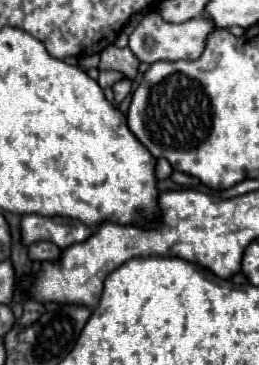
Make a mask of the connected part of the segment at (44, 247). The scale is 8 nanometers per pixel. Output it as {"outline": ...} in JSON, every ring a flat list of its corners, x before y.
{"outline":[[35,242,29,246,29,258,31,260,57,260,59,258,59,248,53,242]]}

